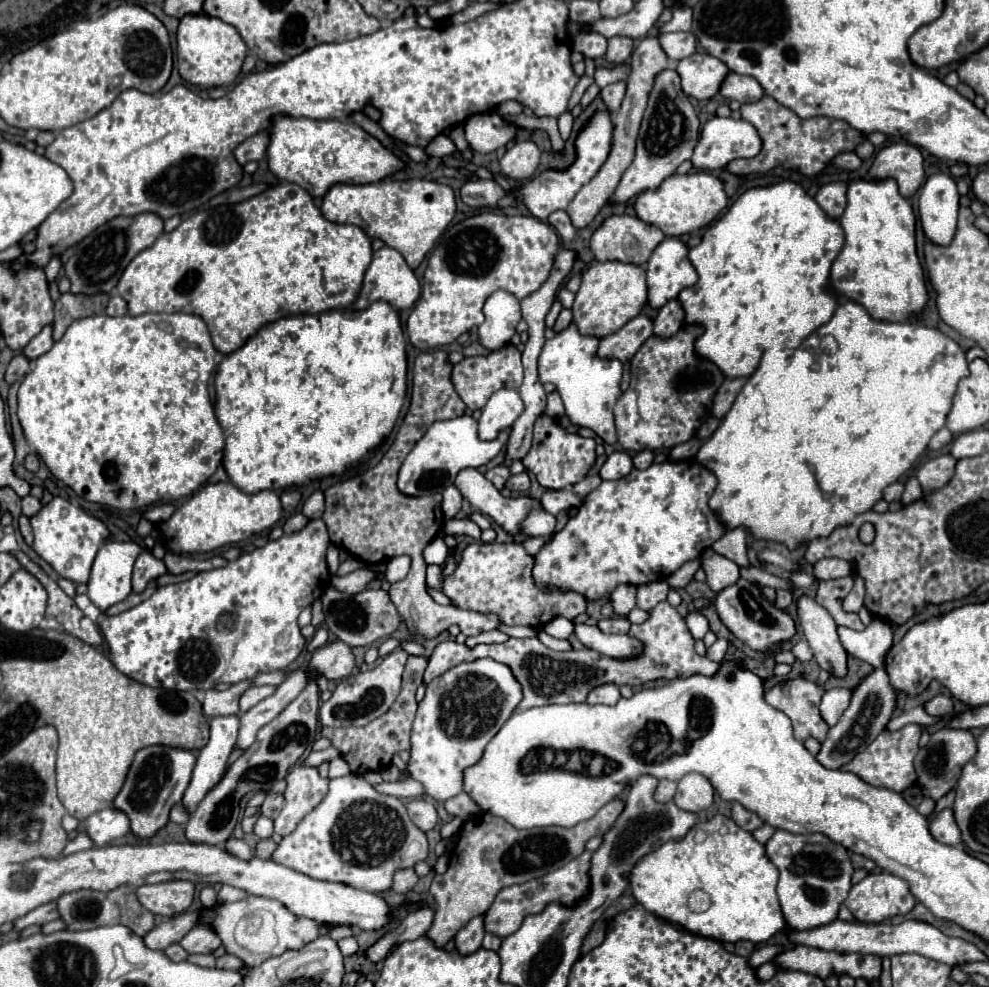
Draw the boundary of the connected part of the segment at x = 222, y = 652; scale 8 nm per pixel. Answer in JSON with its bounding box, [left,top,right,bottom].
[99,519,329,691]

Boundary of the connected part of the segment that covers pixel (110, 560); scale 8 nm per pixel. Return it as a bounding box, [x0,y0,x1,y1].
[87,541,143,611]

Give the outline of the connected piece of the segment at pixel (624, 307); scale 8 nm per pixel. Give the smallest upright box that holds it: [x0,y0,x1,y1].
[573,261,647,339]

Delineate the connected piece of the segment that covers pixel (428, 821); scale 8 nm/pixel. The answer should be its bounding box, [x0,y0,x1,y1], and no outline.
[407,799,437,831]

